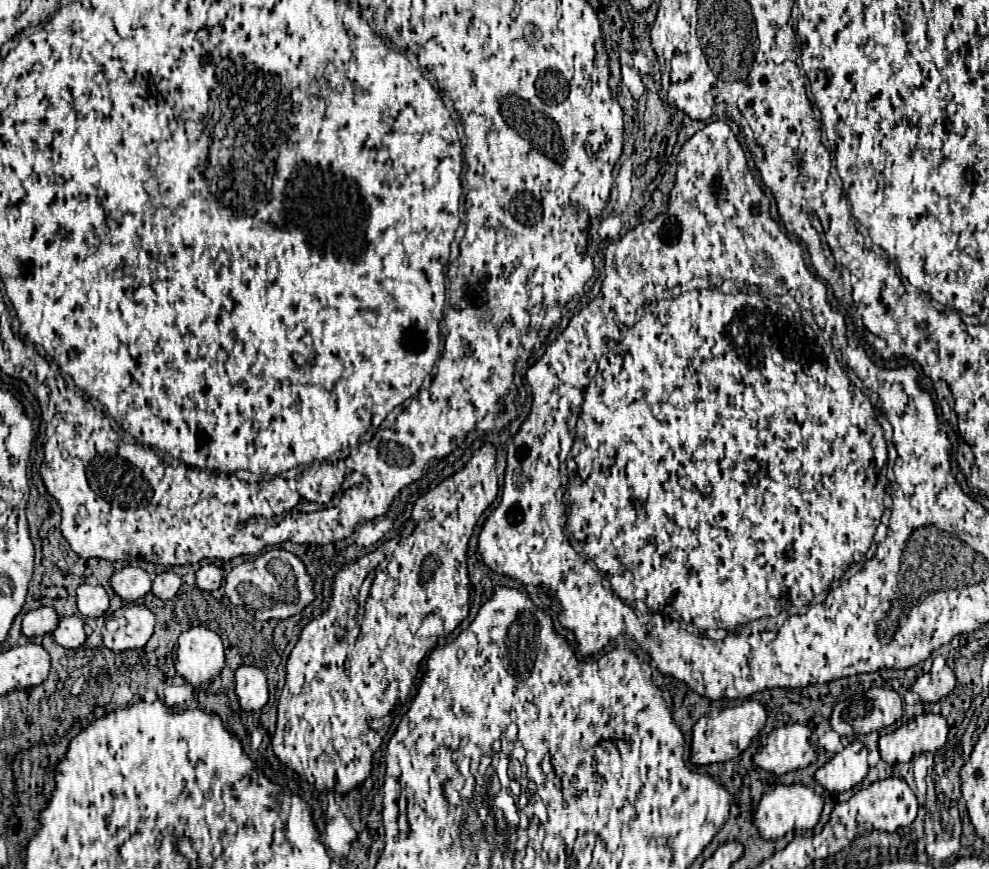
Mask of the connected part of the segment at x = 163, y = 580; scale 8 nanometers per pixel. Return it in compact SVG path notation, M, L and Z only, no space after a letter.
M163 572L163 574L157 574L157 578L153 580L153 588L151 592L161 598L161 600L169 600L177 594L181 586L181 576L175 574L175 572Z

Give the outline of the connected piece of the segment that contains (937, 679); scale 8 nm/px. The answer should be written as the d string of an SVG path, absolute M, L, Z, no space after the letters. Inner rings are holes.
M945 666L937 674L927 672L921 678L917 678L915 684L911 686L911 690L917 692L923 702L937 702L937 700L941 700L953 692L955 682L957 682L957 678L955 678L953 668Z

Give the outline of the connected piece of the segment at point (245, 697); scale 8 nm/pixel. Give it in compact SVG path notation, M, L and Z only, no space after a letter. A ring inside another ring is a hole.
M241 666L235 672L239 704L245 710L261 710L269 700L267 676L257 666Z

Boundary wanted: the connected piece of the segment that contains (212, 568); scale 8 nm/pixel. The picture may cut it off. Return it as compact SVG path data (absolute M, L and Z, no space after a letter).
M207 564L207 566L201 566L197 570L197 580L195 584L201 588L201 590L217 590L223 582L223 570L217 568L215 564Z

